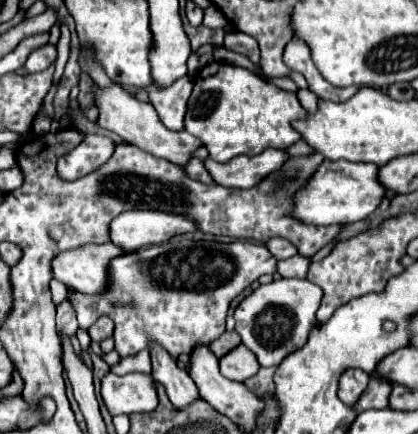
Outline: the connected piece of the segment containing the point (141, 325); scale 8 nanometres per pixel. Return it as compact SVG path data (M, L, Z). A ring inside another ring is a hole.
M170 240L160 246L148 246L140 248L138 252L126 252L112 260L112 288L108 288L108 296L84 296L82 292L74 292L70 298L78 324L82 328L88 328L98 320L98 316L106 314L114 320L114 340L116 340L116 352L120 358L134 356L140 350L148 348L148 340L156 340L162 344L172 358L178 354L190 354L190 338L192 342L210 344L226 330L226 314L230 308L230 302L242 294L254 280L258 280L262 274L274 274L276 272L276 258L268 252L264 244L252 244L252 242L240 242L234 240L230 244L220 242L196 242L196 240ZM128 304L134 304L128 308Z

